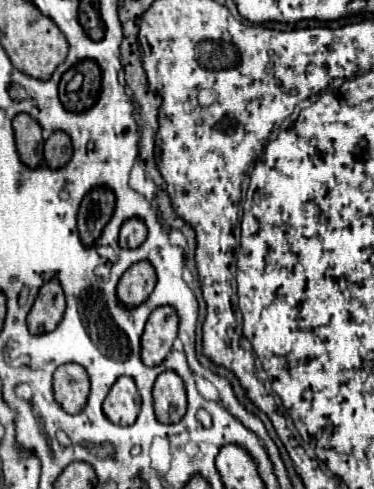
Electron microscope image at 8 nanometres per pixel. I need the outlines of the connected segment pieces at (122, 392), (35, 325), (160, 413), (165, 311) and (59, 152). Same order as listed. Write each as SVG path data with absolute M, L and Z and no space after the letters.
M120 376L114 382L102 404L102 410L110 422L120 426L128 426L136 420L140 412L140 394L130 376Z
M50 280L40 288L40 294L28 314L28 328L32 334L46 334L52 332L66 310L64 292L58 280Z
M162 372L154 382L154 412L158 422L176 424L186 414L186 390L176 372Z
M170 306L156 308L142 334L142 362L146 366L158 366L172 350L172 342L178 334L178 314Z
M54 132L46 142L44 142L44 162L48 168L56 170L68 164L72 158L72 142L68 134L64 132Z

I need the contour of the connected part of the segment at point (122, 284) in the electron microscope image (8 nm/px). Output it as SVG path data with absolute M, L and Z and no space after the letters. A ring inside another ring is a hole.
M138 262L134 266L130 266L124 276L118 282L118 302L124 304L126 308L134 308L140 306L150 292L156 286L156 272L152 268L152 264L148 262Z

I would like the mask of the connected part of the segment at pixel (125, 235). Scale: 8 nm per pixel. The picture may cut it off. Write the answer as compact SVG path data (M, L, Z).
M132 218L120 228L120 248L138 248L146 240L146 226L142 220Z

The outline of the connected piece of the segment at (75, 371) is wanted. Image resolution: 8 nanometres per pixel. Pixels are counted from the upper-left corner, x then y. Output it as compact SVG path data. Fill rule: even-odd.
M64 364L54 372L54 398L68 414L78 414L88 400L90 380L82 366Z

